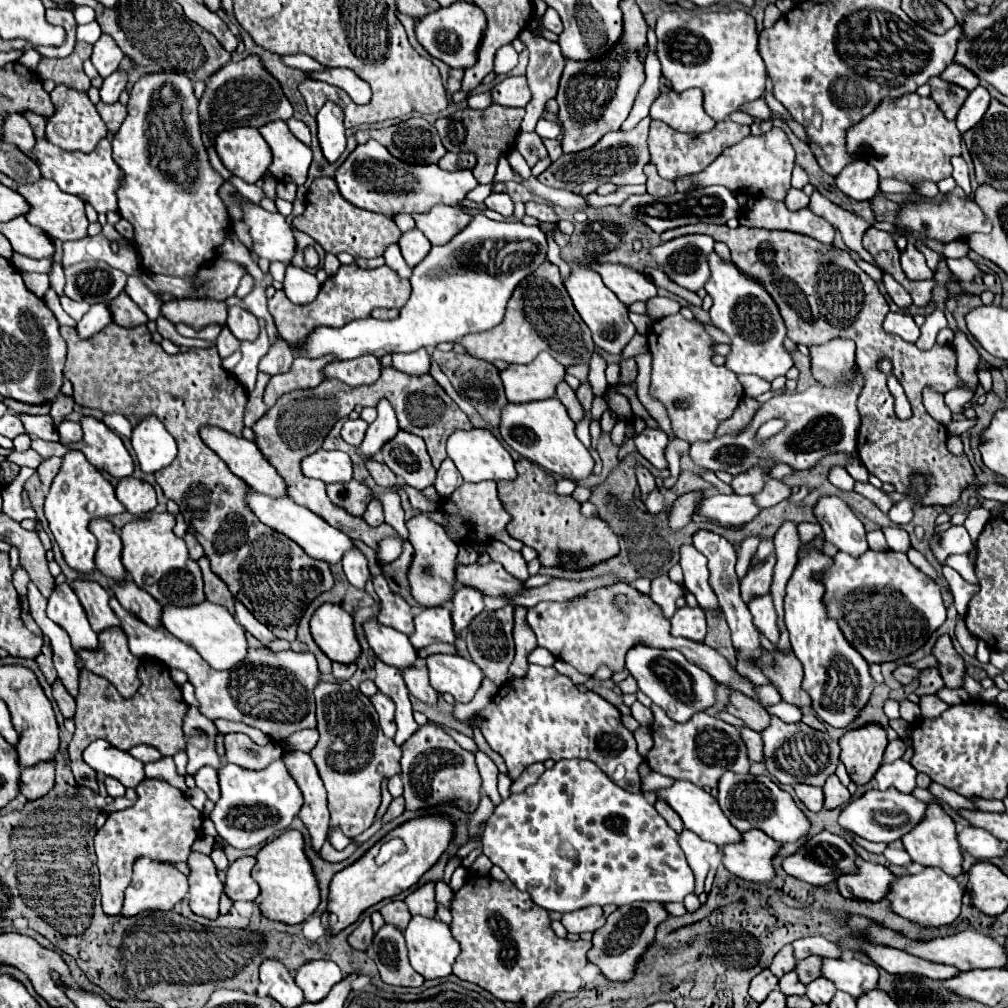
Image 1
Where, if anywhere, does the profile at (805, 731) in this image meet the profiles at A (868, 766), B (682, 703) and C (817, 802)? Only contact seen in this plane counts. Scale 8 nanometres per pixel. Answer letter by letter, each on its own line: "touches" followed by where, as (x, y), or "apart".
A: touches (840, 750)
B: apart
C: touches (807, 783)

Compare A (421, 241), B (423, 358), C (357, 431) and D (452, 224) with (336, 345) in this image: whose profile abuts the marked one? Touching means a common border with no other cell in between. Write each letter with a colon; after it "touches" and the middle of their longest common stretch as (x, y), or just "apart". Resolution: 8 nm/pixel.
A: touches (424, 257)
B: touches (411, 351)
C: apart
D: touches (454, 235)

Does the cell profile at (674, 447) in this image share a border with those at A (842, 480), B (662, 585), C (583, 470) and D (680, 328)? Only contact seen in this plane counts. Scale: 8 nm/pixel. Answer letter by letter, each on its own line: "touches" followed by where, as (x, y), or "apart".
A: apart
B: apart
C: apart
D: touches (682, 439)

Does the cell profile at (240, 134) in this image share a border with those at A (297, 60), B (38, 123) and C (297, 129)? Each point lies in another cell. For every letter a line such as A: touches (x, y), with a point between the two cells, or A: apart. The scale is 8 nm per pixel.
A: apart
B: apart
C: apart

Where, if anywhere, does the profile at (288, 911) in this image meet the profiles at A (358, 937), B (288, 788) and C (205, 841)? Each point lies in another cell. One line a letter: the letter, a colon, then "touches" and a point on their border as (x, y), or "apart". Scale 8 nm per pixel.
A: apart
B: touches (272, 837)
C: apart

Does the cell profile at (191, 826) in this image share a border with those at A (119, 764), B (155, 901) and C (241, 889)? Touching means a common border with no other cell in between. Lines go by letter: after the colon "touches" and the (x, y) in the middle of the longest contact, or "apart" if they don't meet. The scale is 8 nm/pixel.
A: touches (140, 783)
B: touches (132, 873)
C: apart

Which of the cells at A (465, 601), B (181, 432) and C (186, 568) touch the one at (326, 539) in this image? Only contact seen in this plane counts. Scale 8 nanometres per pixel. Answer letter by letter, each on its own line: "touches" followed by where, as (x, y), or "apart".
A: apart
B: touches (281, 532)
C: apart

